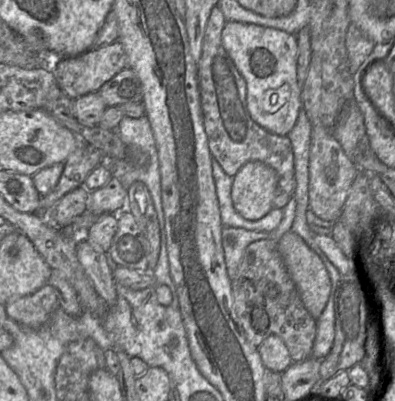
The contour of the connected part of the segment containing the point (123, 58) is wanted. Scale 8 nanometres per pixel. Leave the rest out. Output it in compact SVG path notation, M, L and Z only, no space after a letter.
M114 41L75 57L60 58L51 66L62 92L70 99L75 100L78 97L97 92L107 81L128 66L128 60L122 44Z

